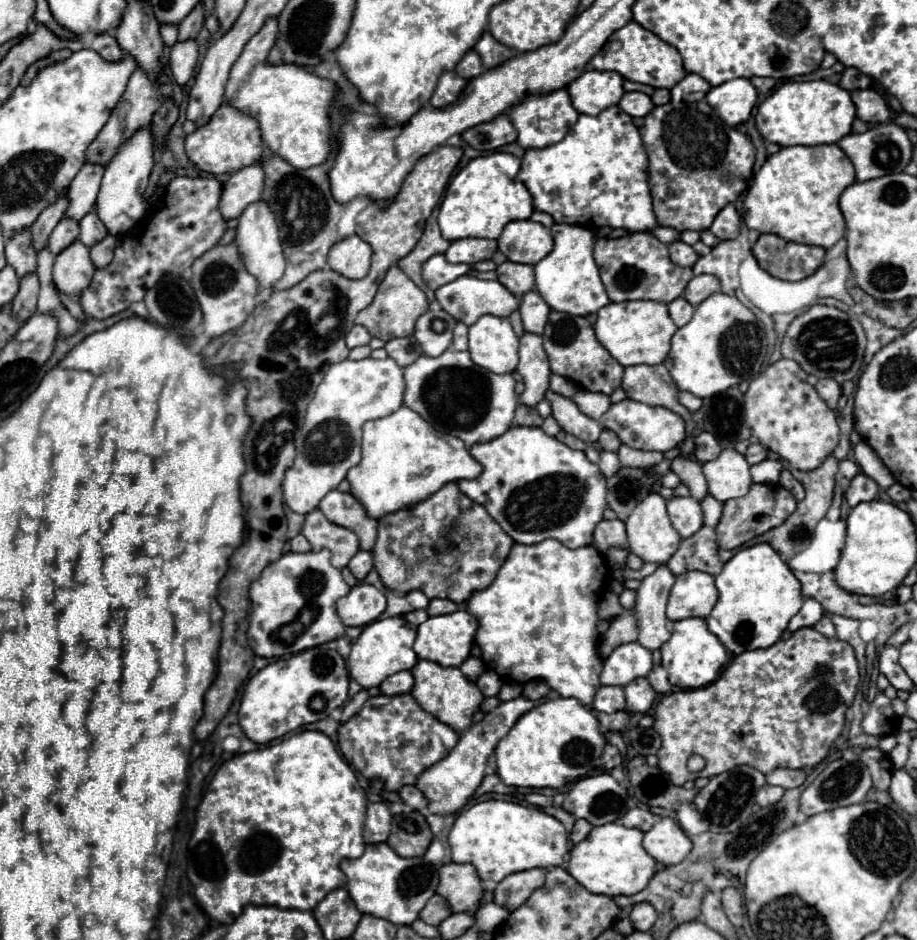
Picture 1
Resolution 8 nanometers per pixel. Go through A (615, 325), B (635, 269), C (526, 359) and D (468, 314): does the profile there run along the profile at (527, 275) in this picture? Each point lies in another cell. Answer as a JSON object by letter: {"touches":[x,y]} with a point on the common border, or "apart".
{"A":"apart","B":"apart","C":"apart","D":{"touches":[506,288]}}

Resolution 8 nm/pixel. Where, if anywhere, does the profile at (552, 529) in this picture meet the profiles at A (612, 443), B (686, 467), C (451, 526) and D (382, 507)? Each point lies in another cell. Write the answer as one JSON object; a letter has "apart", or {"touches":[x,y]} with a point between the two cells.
{"A":"apart","B":"apart","C":{"touches":[486,511]},"D":{"touches":[478,463]}}

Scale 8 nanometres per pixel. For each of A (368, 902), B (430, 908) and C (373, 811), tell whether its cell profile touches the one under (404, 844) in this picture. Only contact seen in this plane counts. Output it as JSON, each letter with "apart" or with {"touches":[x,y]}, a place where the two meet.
{"A":{"touches":[401,855]},"B":"apart","C":{"touches":[391,828]}}

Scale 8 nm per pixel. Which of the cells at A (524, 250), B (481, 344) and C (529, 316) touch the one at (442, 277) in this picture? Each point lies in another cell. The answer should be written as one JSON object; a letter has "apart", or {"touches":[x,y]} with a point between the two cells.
{"A":"apart","B":"apart","C":"apart"}

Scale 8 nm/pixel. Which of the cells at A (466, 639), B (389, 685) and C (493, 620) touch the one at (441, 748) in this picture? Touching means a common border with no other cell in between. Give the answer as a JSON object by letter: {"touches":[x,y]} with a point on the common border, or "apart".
{"A":"apart","B":{"touches":[395,695]},"C":"apart"}

